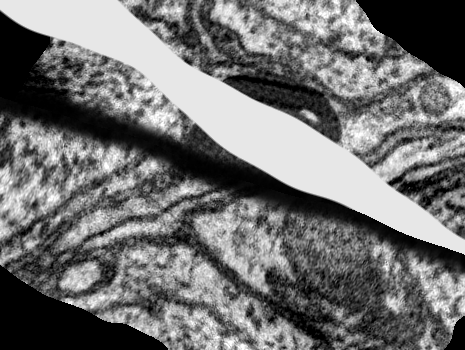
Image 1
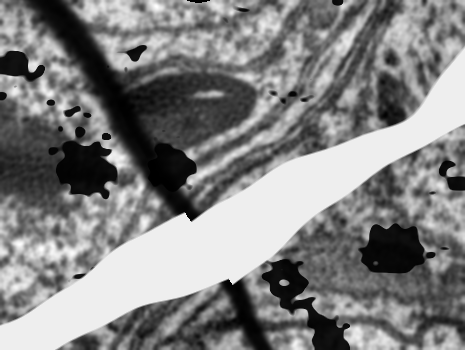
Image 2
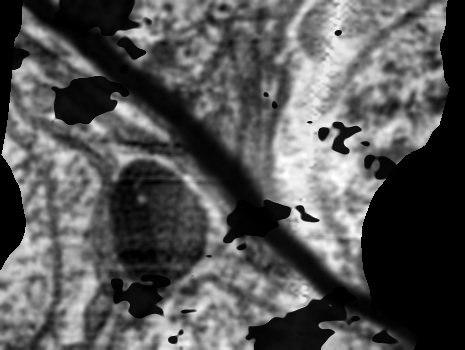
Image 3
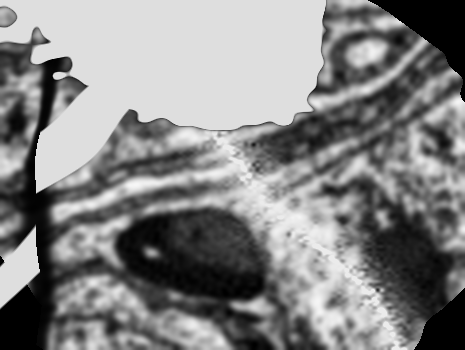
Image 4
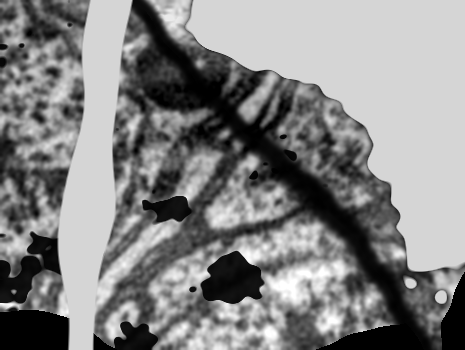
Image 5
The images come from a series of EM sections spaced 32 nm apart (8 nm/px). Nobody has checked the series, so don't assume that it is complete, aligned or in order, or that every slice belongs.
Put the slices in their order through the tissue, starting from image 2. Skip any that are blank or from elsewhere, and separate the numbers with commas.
2, 4, 1, 5, 3

